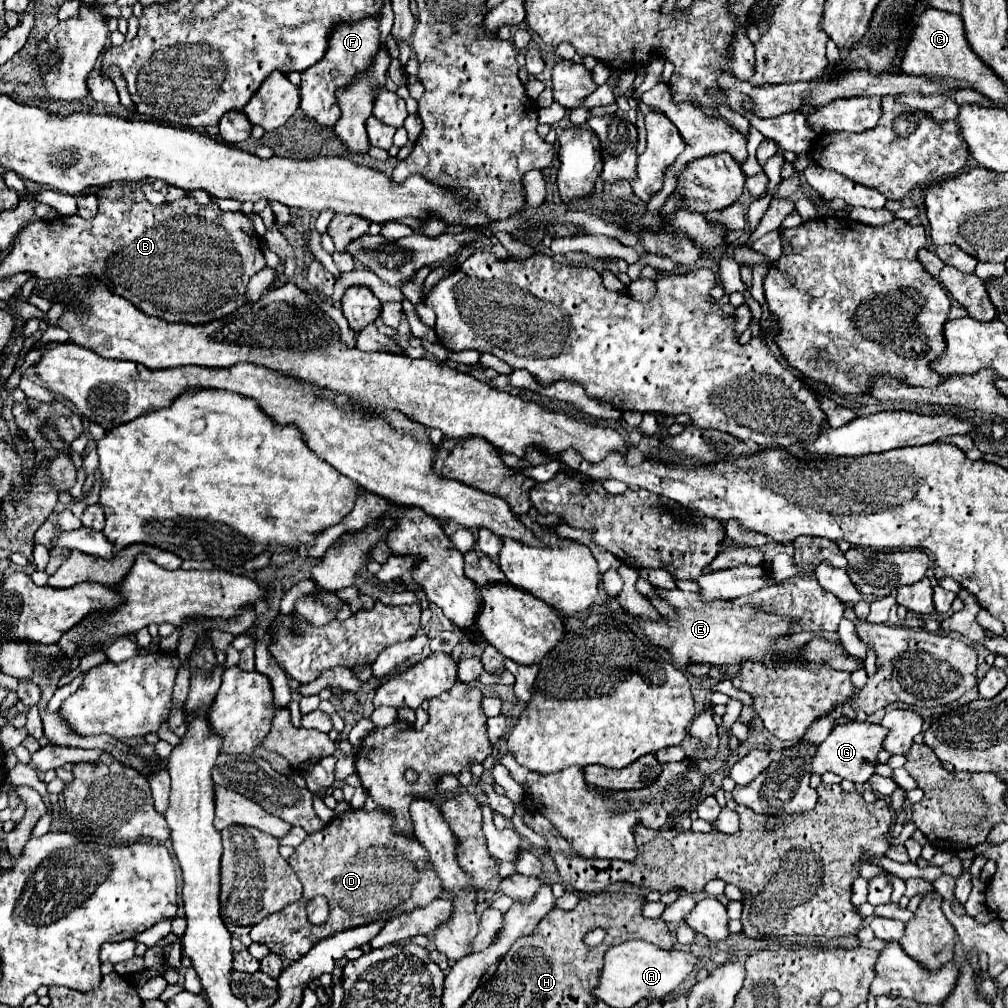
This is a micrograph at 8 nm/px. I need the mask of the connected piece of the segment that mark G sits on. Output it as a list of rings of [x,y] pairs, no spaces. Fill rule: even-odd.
[[[850,722],[846,726],[836,726],[832,734],[818,744],[818,752],[812,760],[812,772],[814,774],[826,774],[834,772],[844,780],[850,780],[854,784],[866,784],[870,776],[874,774],[874,760],[878,752],[882,750],[882,744],[888,736],[888,728],[880,724],[870,724],[870,722]]]

